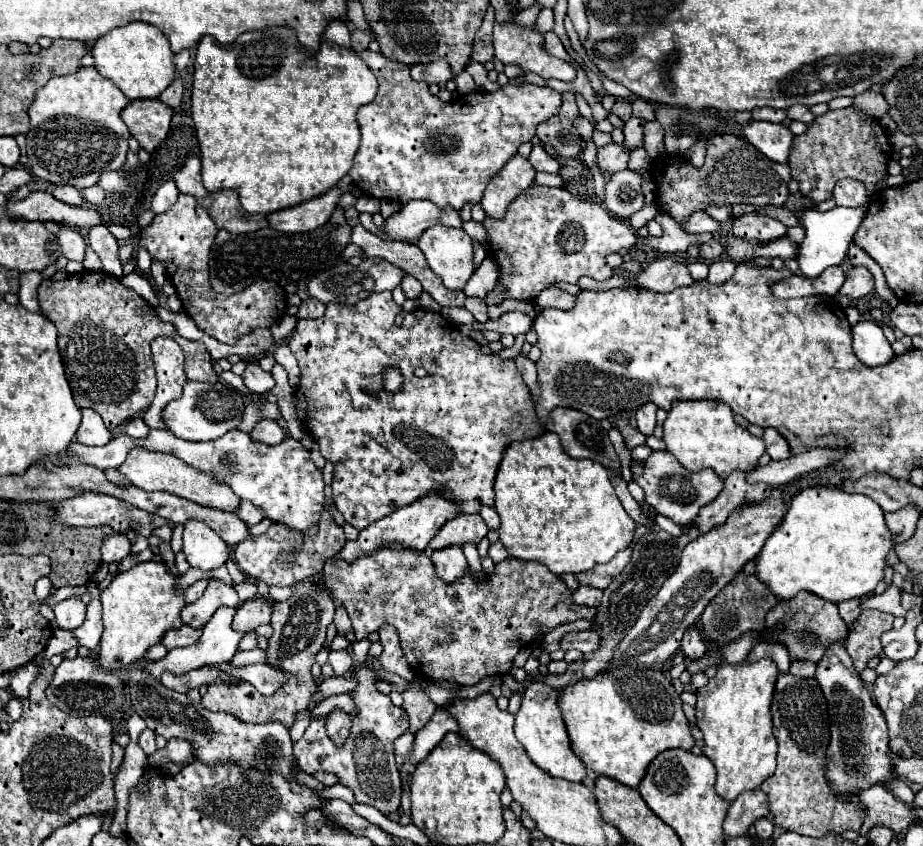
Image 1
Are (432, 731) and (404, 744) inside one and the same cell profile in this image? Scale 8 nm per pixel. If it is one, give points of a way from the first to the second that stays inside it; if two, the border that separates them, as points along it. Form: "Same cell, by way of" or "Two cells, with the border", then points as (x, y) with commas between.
Two cells, with the border (400, 771), (403, 769), (403, 766), (406, 765), (406, 763), (408, 762), (411, 752), (413, 751), (414, 735)

